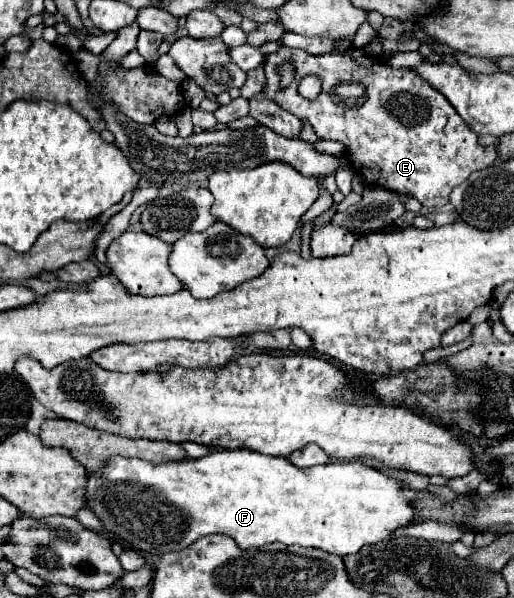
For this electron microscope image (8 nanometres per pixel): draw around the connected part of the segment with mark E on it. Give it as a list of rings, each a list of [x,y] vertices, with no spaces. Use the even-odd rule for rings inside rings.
[[[283,47],[267,57],[265,73],[265,93],[285,111],[307,119],[321,139],[341,141],[347,161],[367,185],[411,193],[425,207],[449,203],[453,187],[497,159],[495,147],[479,145],[479,135],[459,119],[459,113],[439,91],[411,69],[393,69],[359,49],[313,57],[303,49]],[[287,61],[295,67],[295,79],[287,89],[281,89],[279,67]],[[311,73],[323,81],[323,89],[315,101],[307,101],[297,93],[299,81]]]

